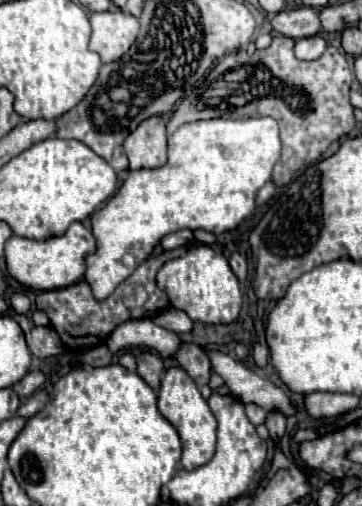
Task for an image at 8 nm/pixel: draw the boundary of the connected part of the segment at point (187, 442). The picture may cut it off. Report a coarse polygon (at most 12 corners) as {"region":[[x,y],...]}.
{"region":[[180,366],[166,370],[158,408],[180,434],[180,464],[212,460],[218,422]]}

